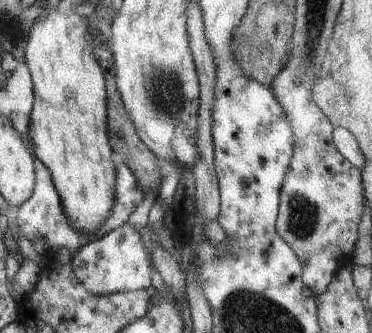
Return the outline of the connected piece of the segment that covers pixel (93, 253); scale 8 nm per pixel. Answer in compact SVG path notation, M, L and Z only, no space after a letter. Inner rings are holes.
M125 222L106 233L102 238L96 238L75 253L70 261L77 279L85 289L93 295L113 295L117 292L137 291L146 289L149 285L149 259L145 255L145 247L141 235L133 225Z

